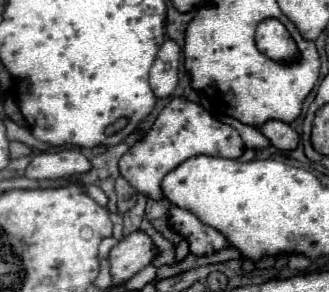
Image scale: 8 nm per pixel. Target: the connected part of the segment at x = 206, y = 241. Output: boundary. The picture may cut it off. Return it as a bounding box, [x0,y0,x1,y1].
[168,204,228,256]

